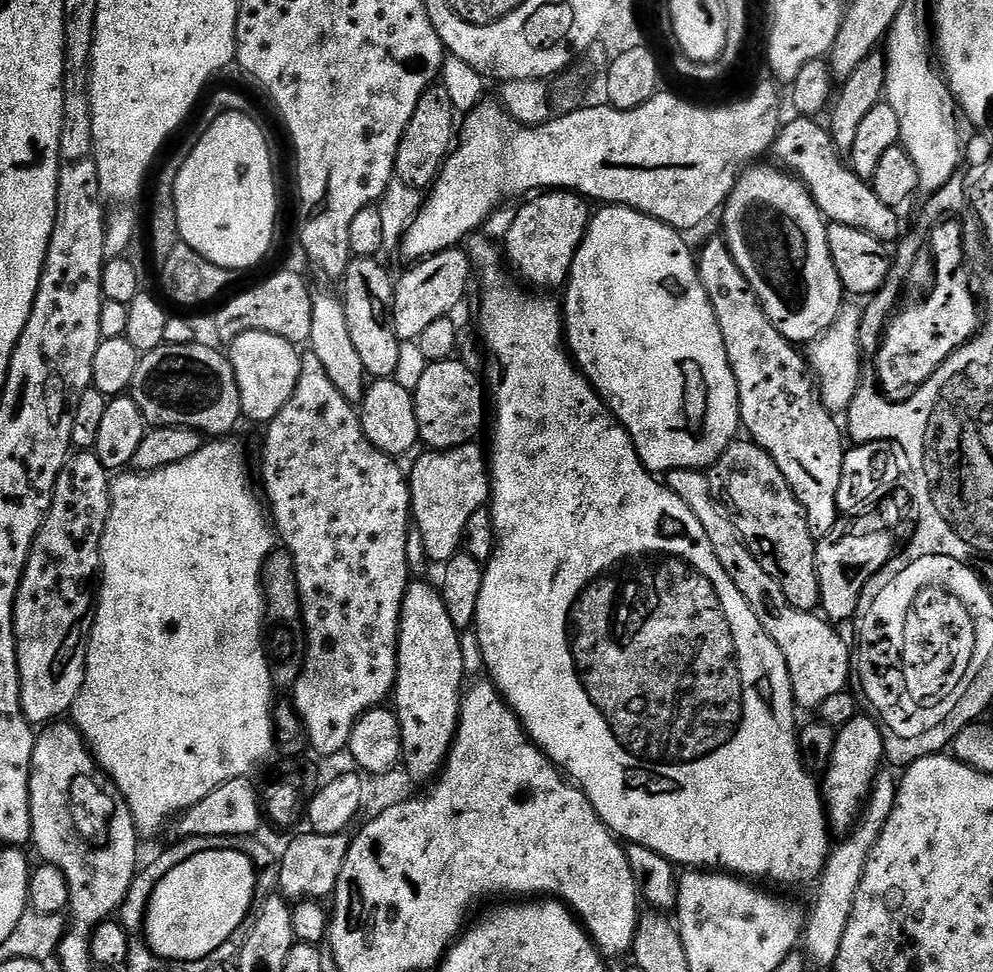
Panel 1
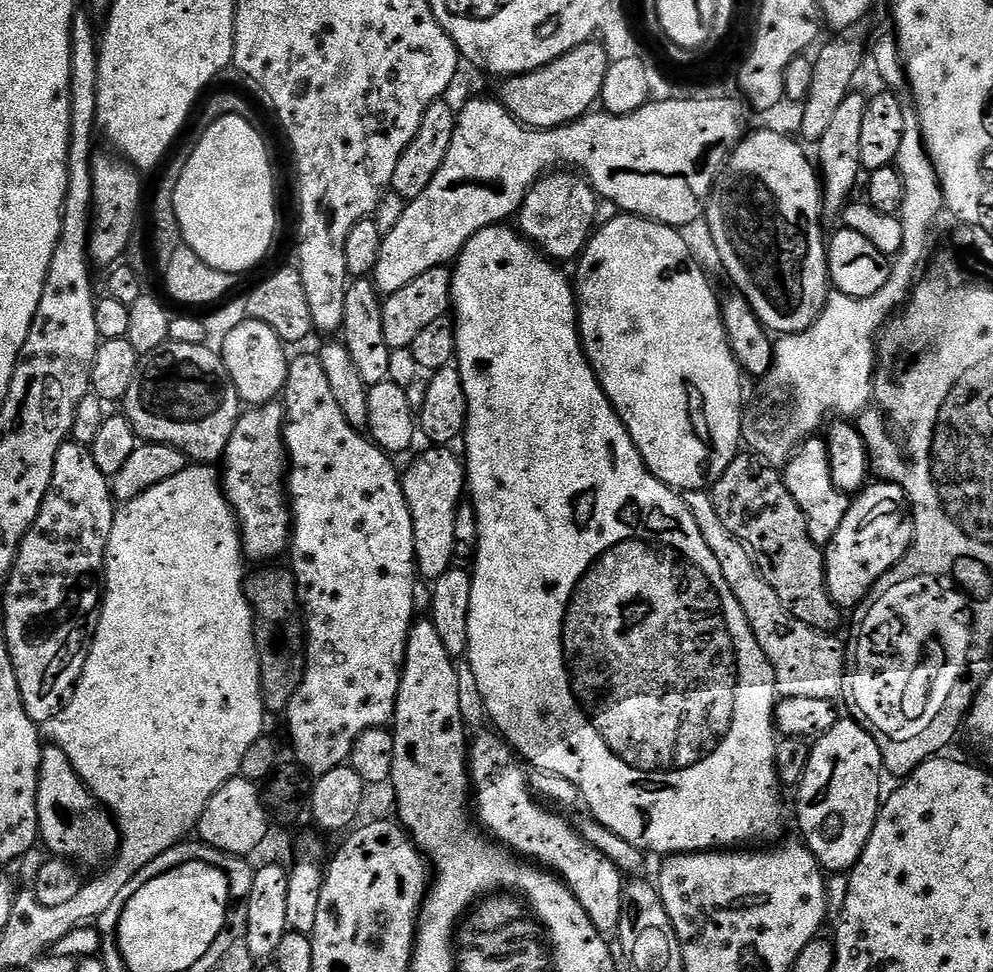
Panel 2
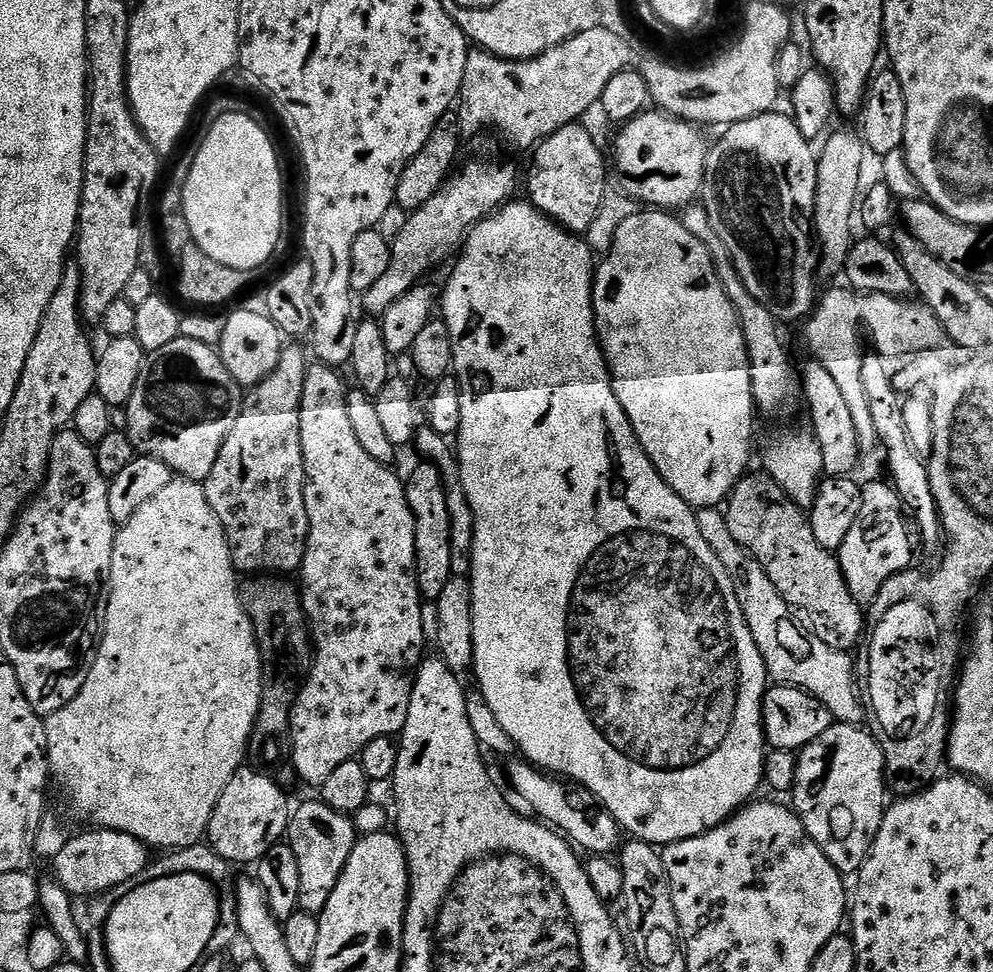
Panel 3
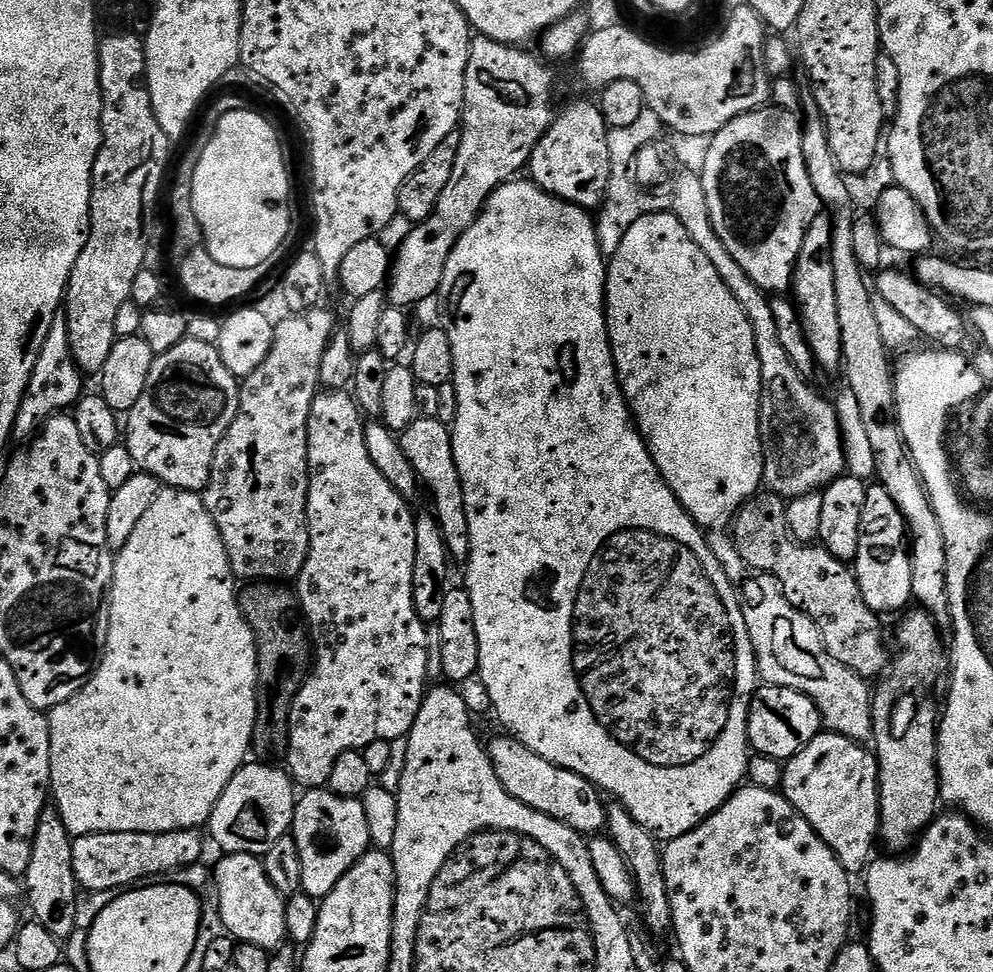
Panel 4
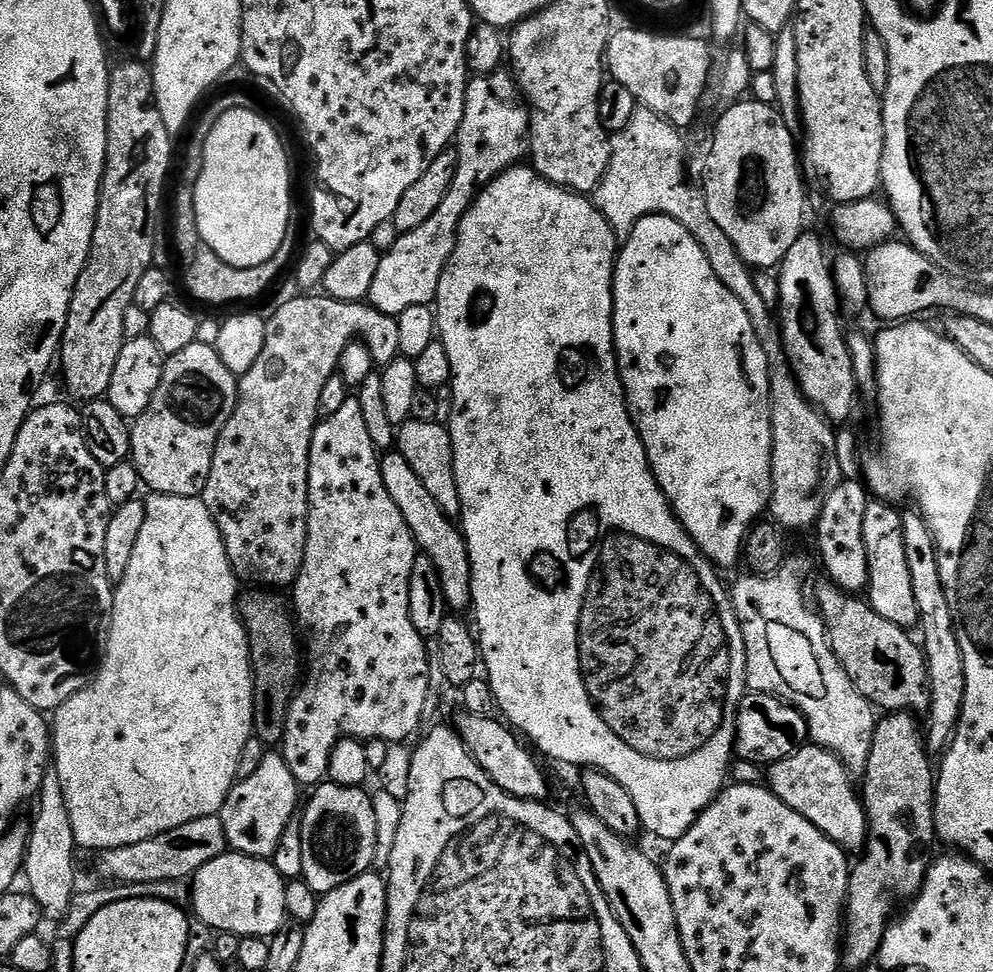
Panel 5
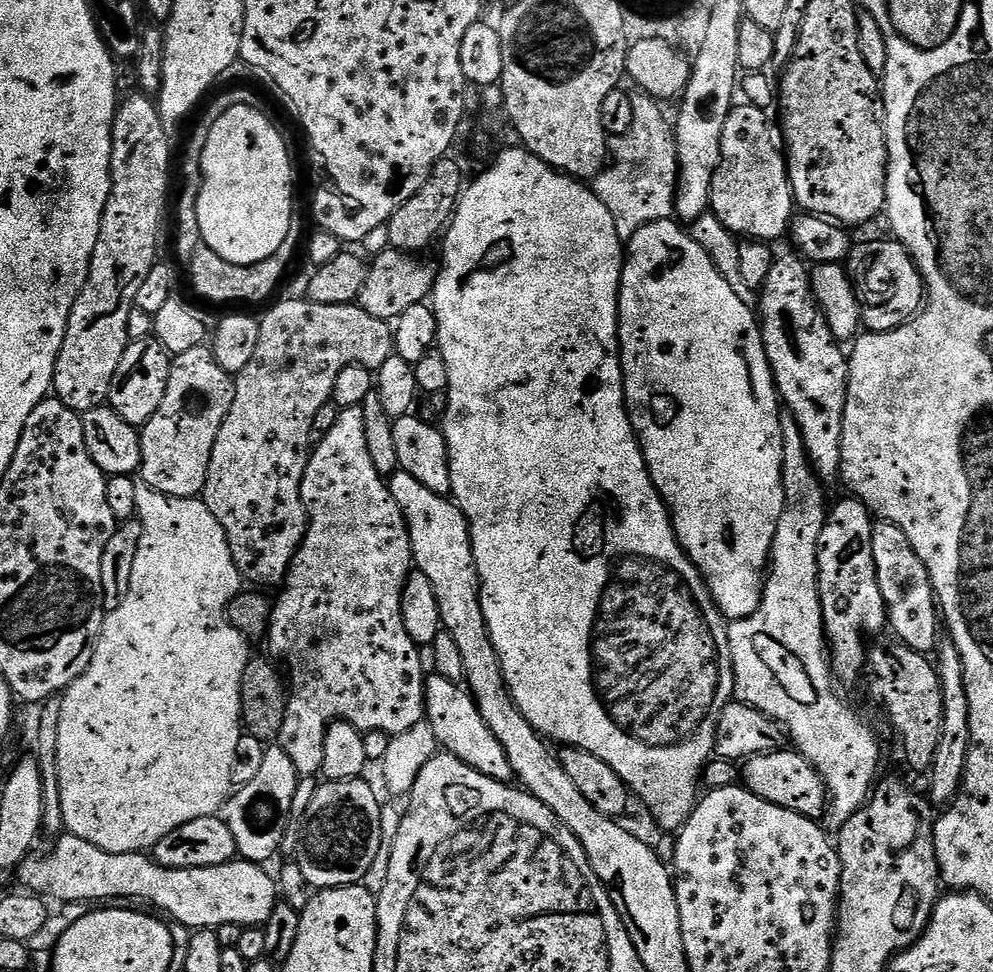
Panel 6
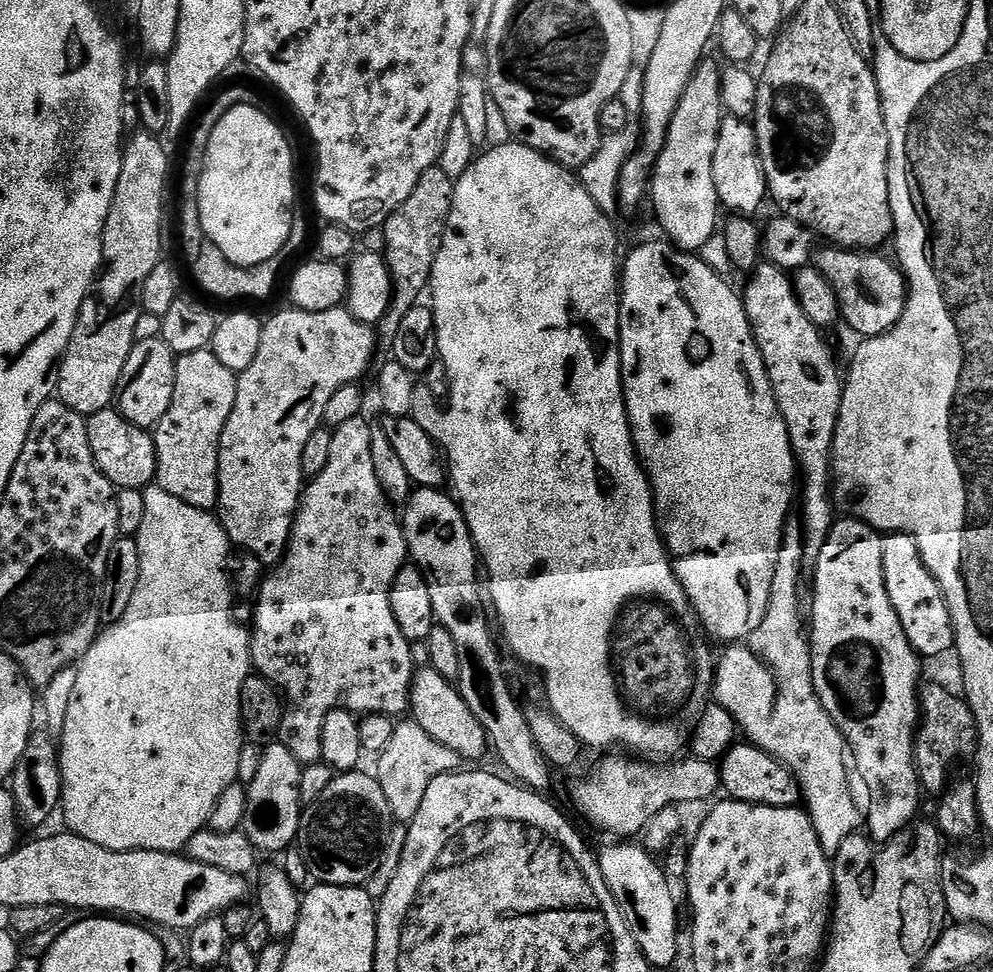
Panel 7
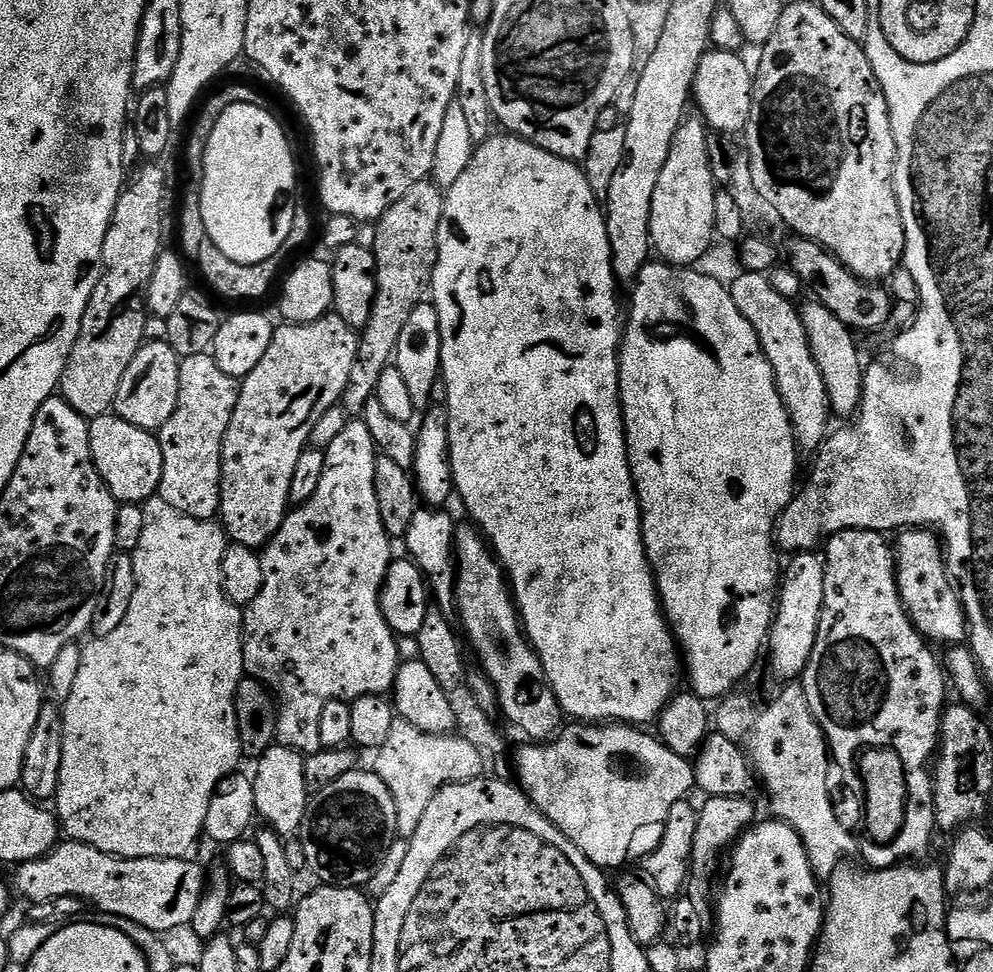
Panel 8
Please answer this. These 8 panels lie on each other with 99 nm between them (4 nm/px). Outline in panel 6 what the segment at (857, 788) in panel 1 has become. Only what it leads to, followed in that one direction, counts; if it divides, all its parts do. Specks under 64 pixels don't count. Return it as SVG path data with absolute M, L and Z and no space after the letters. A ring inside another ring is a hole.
M795 750L784 751L760 752L743 761L743 787L758 794L758 798L762 798L766 802L774 802L774 806L794 810L794 814L813 818L823 817L829 801L828 790L824 787L824 779L818 774L818 770L814 770L814 766L805 756L801 756Z

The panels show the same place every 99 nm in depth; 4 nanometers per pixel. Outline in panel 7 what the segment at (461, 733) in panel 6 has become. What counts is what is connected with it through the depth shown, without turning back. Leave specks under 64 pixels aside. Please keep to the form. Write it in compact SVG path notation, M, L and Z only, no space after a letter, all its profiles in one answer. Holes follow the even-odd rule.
M431 666L417 667L412 674L412 703L410 705L411 719L416 721L430 738L442 742L442 746L450 746L454 754L458 754L461 761L476 760L485 751L489 751L488 736L482 730L478 718L470 714L470 706L462 698L460 689L453 681L442 678L438 670Z

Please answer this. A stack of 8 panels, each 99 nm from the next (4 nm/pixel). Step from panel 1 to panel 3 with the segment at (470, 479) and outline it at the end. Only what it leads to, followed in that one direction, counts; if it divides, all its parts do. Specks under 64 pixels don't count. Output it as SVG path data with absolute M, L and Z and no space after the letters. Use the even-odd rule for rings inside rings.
M420 462L420 465L406 476L404 485L406 498L410 502L410 510L416 519L414 526L414 542L416 543L416 581L420 587L421 597L425 601L435 602L442 594L442 589L446 587L446 582L452 580L452 539L450 538L450 510L447 506L446 490L444 489L444 479L435 466L427 462Z

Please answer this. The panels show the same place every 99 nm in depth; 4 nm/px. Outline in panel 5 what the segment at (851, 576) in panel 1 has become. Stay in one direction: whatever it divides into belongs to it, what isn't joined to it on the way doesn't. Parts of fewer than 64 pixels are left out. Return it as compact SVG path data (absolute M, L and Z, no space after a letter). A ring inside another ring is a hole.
M870 502L866 506L866 519L862 521L862 538L866 542L868 559L868 586L866 599L872 609L886 622L912 630L919 625L920 615L914 602L914 586L910 582L910 569L906 562L906 546L902 543L901 509L888 502Z

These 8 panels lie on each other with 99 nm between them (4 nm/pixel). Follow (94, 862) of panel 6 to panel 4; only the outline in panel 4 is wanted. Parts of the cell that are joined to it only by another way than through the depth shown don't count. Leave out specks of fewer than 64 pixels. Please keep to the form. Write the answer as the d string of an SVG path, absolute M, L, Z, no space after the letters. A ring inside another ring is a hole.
M237 852L221 855L219 858L221 859L220 865L217 866L216 872L214 868L214 886L216 882L214 904L215 907L220 909L227 935L235 938L241 944L262 946L263 949L271 952L277 950L286 940L285 897L281 896L278 890L274 890L270 878L266 878L263 859L259 856L238 854Z

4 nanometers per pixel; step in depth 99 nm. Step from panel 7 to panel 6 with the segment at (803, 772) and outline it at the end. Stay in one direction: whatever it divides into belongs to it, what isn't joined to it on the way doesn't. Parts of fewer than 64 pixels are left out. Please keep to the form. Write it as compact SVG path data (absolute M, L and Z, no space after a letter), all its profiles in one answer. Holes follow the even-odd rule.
M784 414L780 417L780 425L782 426L782 486L784 487L784 509L782 510L782 518L778 518L778 530L774 534L774 542L772 543L772 554L770 557L770 567L766 572L764 581L764 597L760 599L758 610L754 610L754 614L750 614L741 620L733 620L728 626L728 637L730 638L730 658L734 666L734 696L739 703L746 706L754 706L762 714L771 716L773 720L786 729L790 740L793 740L795 751L801 756L805 756L814 766L814 770L818 770L818 774L824 779L824 787L828 790L828 803L826 805L826 820L833 824L833 829L839 830L849 820L853 814L863 808L868 802L872 789L877 783L876 767L880 764L880 744L876 741L876 736L872 733L872 728L836 693L838 689L837 681L832 674L832 666L830 663L829 653L826 651L826 637L824 634L824 619L822 618L822 606L820 605L820 575L818 574L818 538L822 534L822 526L828 521L828 510L830 499L826 493L826 485L818 478L818 474L814 470L814 466L810 462L810 458L806 454L806 442L802 440L802 430L798 426L798 422L791 414Z

